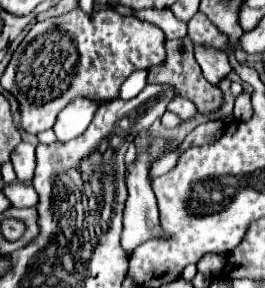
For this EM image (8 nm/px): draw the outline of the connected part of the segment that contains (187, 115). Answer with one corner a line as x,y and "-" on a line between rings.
174,97
174,99
168,103
168,111
174,111
174,113
176,113
178,117
182,117
184,121
196,117
196,107
194,107
188,99
184,99
184,97

